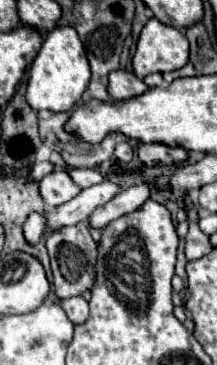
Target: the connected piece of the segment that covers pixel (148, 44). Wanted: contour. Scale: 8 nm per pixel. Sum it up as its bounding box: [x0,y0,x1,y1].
[133,18,189,78]

